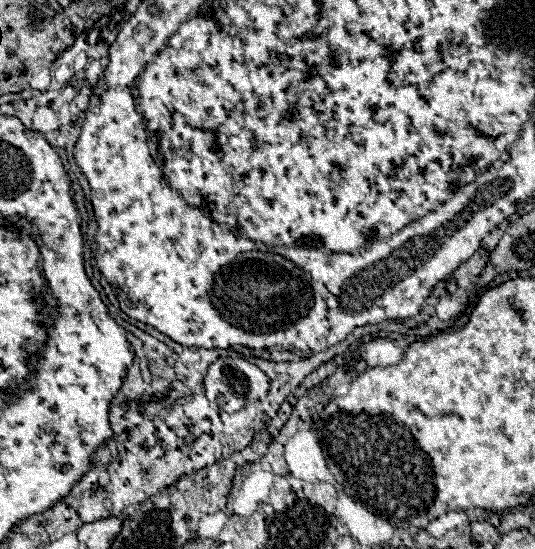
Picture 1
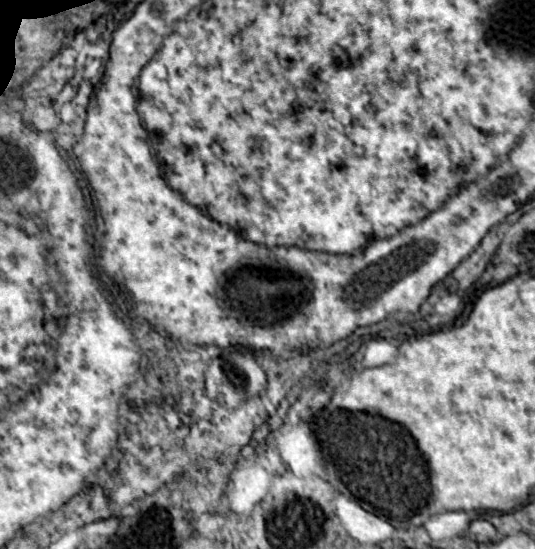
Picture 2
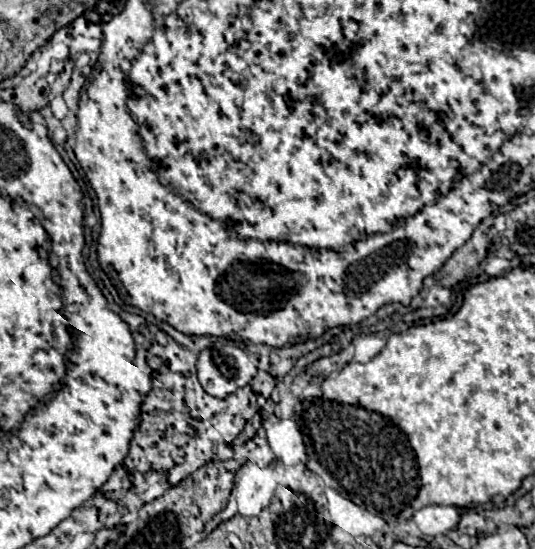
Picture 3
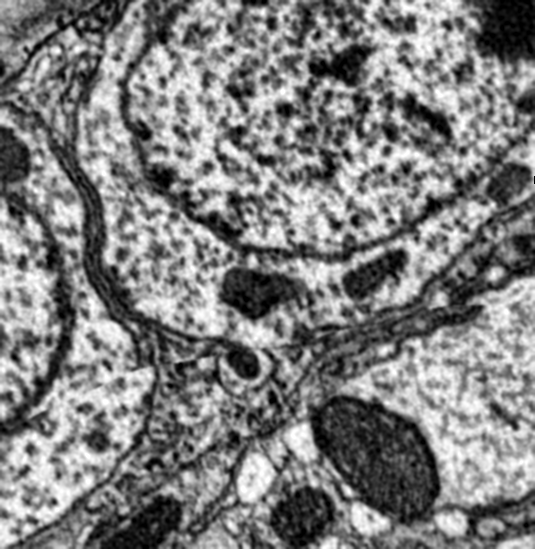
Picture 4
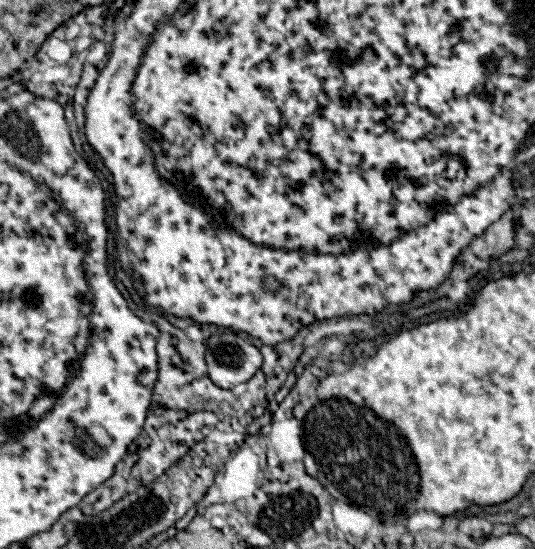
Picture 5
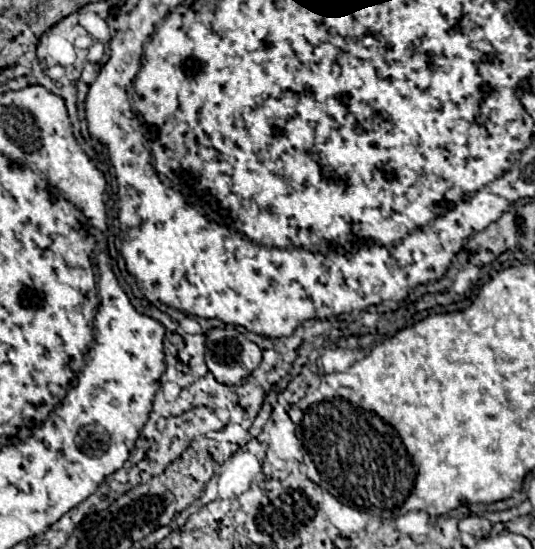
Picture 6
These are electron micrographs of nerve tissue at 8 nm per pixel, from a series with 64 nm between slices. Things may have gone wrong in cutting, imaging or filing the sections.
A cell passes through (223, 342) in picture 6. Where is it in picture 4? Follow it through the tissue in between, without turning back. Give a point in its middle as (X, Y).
(243, 365)

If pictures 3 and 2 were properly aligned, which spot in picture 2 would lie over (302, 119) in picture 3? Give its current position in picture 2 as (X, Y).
(311, 125)

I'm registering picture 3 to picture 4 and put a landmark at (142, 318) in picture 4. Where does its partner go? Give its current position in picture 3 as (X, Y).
(144, 309)

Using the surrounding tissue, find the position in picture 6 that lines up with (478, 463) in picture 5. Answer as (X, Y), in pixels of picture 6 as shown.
(478, 463)

